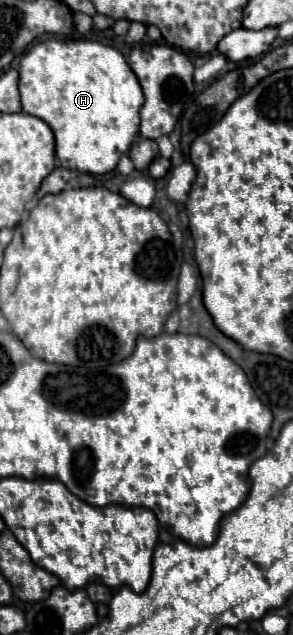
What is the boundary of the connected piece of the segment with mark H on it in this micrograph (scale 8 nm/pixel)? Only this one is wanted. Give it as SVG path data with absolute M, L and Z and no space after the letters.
M44 40L30 48L20 60L20 98L26 114L44 120L52 128L58 164L86 174L106 174L118 166L120 156L130 150L138 134L138 112L144 102L140 82L136 82L126 58L116 48L94 40Z

